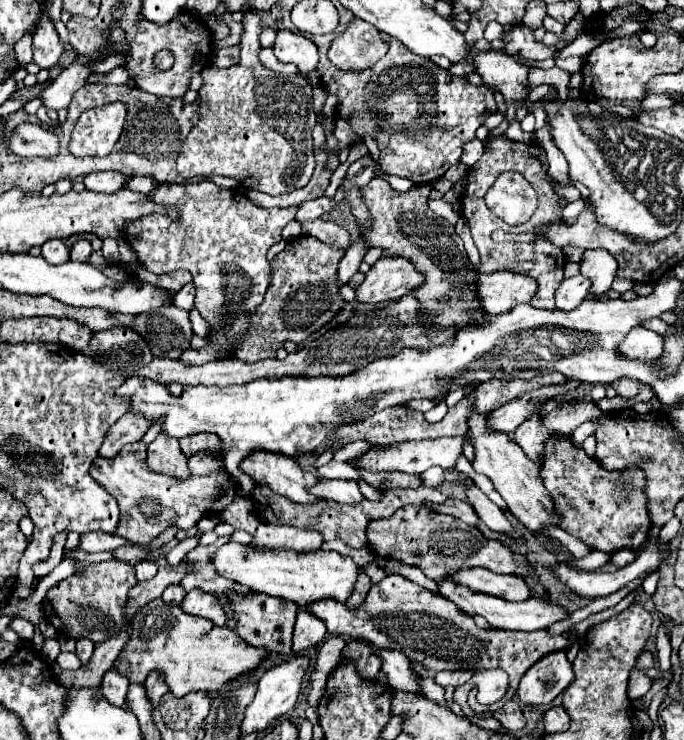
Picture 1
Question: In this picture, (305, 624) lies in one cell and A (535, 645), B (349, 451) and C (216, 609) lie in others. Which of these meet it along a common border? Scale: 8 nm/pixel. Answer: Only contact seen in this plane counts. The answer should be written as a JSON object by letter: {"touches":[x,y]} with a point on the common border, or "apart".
{"A":{"touches":[318,618]},"B":"apart","C":"apart"}

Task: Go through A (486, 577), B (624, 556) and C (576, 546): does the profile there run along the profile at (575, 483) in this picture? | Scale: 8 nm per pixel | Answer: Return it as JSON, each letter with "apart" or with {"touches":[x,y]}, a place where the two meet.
{"A":"apart","B":{"touches":[622,547]},"C":{"touches":[577,538]}}

